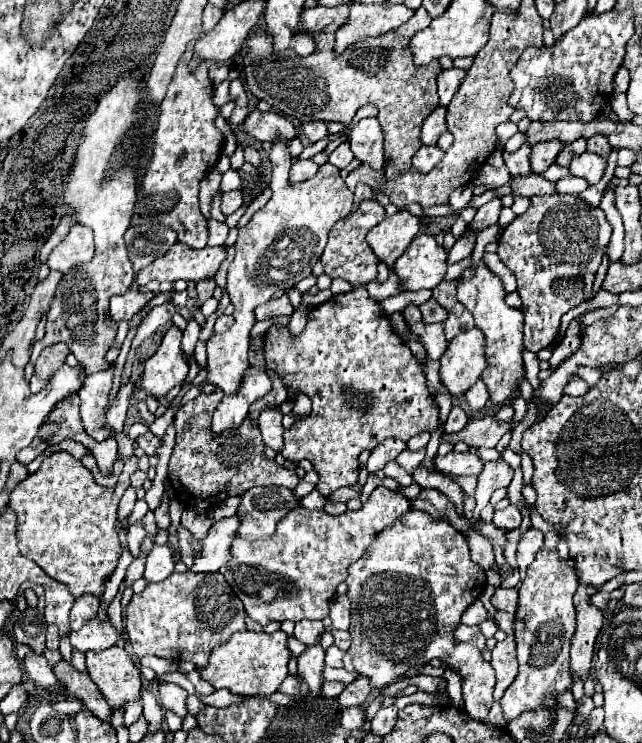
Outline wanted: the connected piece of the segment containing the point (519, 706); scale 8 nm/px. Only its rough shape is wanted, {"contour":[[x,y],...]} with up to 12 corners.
{"contour":[[542,548],[520,586],[504,720],[570,690],[578,574]]}

